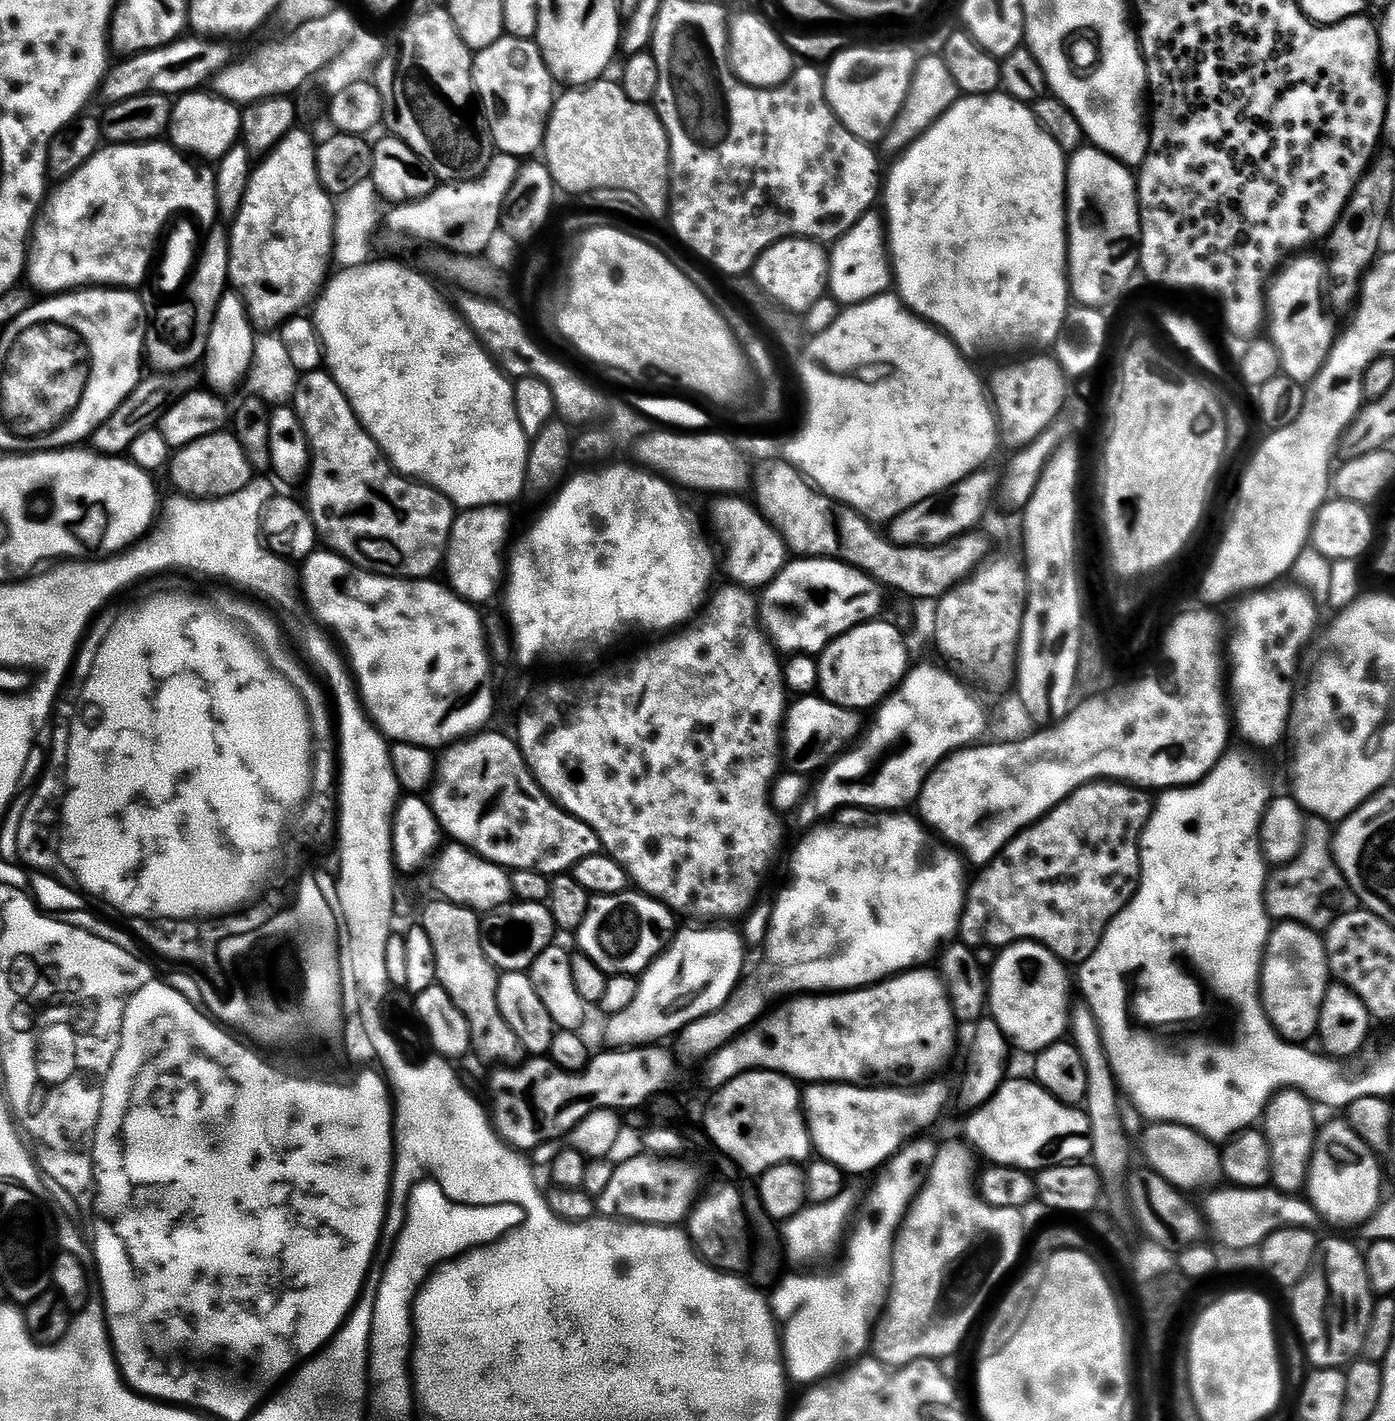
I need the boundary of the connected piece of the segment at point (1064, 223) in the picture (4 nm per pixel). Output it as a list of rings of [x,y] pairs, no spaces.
[[[993,94],[990,96],[964,96],[956,101],[950,110],[946,110],[946,114],[942,114],[942,118],[938,118],[938,122],[934,122],[934,126],[930,126],[930,130],[926,130],[926,134],[919,136],[914,143],[911,144],[905,152],[899,153],[896,165],[892,169],[887,169],[886,179],[882,184],[882,209],[883,215],[886,217],[886,235],[888,237],[888,247],[890,249],[890,259],[892,261],[892,271],[894,273],[894,288],[898,293],[905,306],[916,313],[922,320],[928,321],[933,328],[939,328],[945,336],[954,341],[956,347],[965,354],[973,354],[972,352],[1000,352],[1003,348],[1032,348],[1028,350],[1044,350],[1055,344],[1059,338],[1059,332],[1063,328],[1064,319],[1070,309],[1070,285],[1068,282],[1068,214],[1066,211],[1066,185],[1068,182],[1068,166],[1066,163],[1066,154],[1058,146],[1058,142],[1054,142],[1054,138],[1050,138],[1050,134],[1046,134],[1046,130],[1038,122],[1038,118],[1033,114],[1031,107],[1023,104],[1021,100],[1015,100],[1013,96],[1007,94]]]

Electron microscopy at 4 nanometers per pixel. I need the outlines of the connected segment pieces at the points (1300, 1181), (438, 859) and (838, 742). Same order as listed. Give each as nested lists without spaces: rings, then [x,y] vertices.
[[[1281,1090],[1272,1097],[1262,1117],[1262,1131],[1268,1139],[1272,1159],[1270,1180],[1279,1191],[1300,1194],[1308,1187],[1308,1171],[1312,1165],[1312,1151],[1316,1149],[1318,1123],[1311,1100],[1302,1092]]]
[[[452,842],[449,845],[448,849],[445,847],[435,857],[431,865],[431,868],[433,867],[432,884],[440,891],[437,893],[443,899],[448,900],[451,904],[460,904],[464,908],[470,908],[477,914],[495,912],[513,899],[509,869],[501,868],[500,865],[485,860],[484,857],[471,852],[462,844]]]
[[[804,694],[793,699],[786,713],[782,733],[782,756],[787,767],[793,773],[808,774],[812,764],[824,766],[837,756],[843,756],[861,735],[860,716],[859,711],[832,704],[819,694]]]

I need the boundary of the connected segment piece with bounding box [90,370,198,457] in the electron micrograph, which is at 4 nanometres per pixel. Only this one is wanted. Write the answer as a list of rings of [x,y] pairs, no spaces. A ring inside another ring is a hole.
[[[192,370],[152,374],[149,380],[148,377],[141,379],[140,384],[122,402],[122,406],[118,406],[118,410],[114,410],[114,414],[110,414],[110,418],[106,418],[102,426],[92,431],[91,447],[103,456],[124,456],[131,449],[134,438],[138,438],[138,434],[157,427],[160,417],[169,404],[178,402],[197,387],[196,380],[198,384],[197,373]]]

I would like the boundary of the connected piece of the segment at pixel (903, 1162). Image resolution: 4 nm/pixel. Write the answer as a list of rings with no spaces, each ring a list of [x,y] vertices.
[[[916,1138],[911,1142],[905,1143],[904,1147],[888,1161],[888,1163],[883,1167],[883,1170],[879,1173],[879,1176],[881,1176],[876,1186],[873,1188],[872,1193],[870,1193],[869,1196],[866,1196],[866,1199],[863,1201],[862,1207],[858,1212],[858,1219],[855,1221],[854,1227],[851,1229],[850,1235],[847,1237],[846,1252],[848,1248],[848,1257],[844,1260],[844,1269],[842,1269],[841,1272],[834,1273],[833,1276],[785,1275],[783,1279],[775,1285],[774,1291],[771,1293],[770,1303],[772,1305],[772,1311],[777,1321],[782,1325],[782,1353],[787,1375],[791,1377],[791,1379],[793,1376],[798,1383],[804,1384],[803,1386],[811,1386],[817,1382],[823,1381],[825,1378],[831,1377],[837,1370],[843,1369],[849,1362],[855,1362],[861,1359],[861,1357],[869,1351],[870,1341],[874,1331],[874,1321],[877,1319],[878,1313],[881,1311],[882,1305],[885,1303],[886,1293],[890,1287],[890,1257],[892,1254],[892,1241],[896,1239],[896,1233],[900,1229],[900,1223],[904,1220],[904,1215],[908,1212],[908,1207],[912,1204],[913,1198],[920,1193],[920,1188],[924,1184],[924,1179],[928,1177],[928,1172],[932,1168],[934,1158],[936,1157],[936,1149],[938,1147],[937,1141],[934,1142],[932,1140],[924,1139],[925,1138]]]

